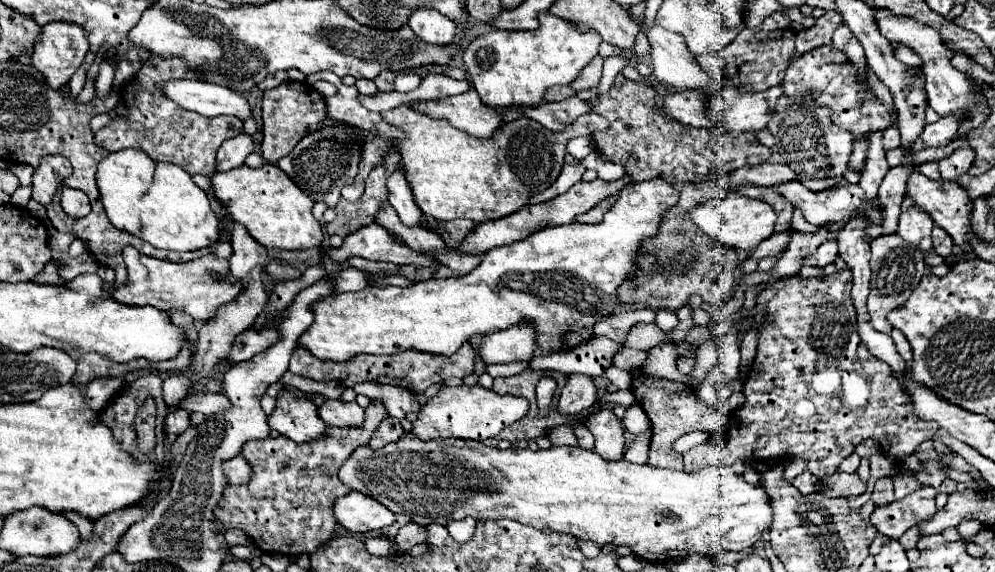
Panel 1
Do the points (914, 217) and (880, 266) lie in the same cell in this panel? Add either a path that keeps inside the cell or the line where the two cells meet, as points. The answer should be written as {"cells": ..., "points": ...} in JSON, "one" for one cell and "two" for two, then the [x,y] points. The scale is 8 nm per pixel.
{"cells":"two","points":[[896,233],[901,238],[903,238],[904,241],[907,241],[909,242],[909,244],[914,245],[914,247],[920,249],[920,251],[925,254]]}

